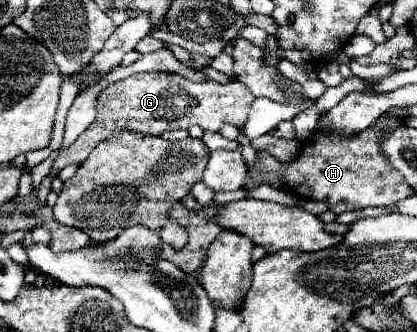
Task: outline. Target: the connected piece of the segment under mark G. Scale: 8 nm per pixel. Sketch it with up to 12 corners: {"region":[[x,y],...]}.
{"region":[[137,72],[107,86],[95,122],[51,172],[81,164],[115,130],[241,128],[241,82]]}

